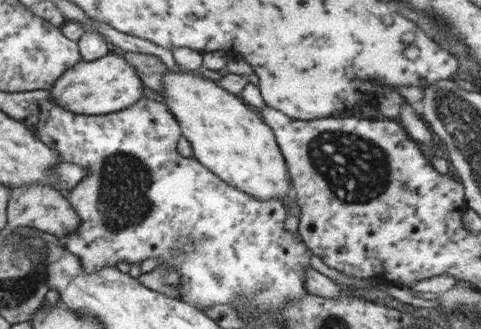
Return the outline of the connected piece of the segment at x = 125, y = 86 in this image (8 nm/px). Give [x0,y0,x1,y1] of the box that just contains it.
[49,53,143,116]

